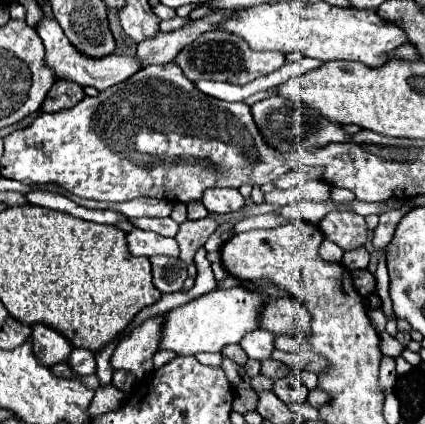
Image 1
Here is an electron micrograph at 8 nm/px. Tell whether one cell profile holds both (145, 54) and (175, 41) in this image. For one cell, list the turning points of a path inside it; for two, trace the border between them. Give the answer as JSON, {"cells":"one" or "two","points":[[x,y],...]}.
{"cells":"one","points":[[162,40]]}

